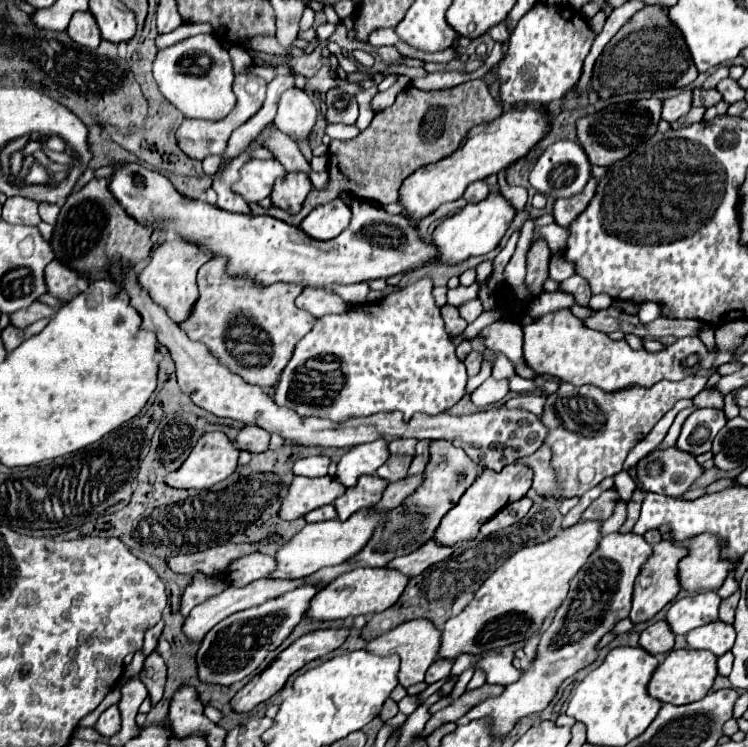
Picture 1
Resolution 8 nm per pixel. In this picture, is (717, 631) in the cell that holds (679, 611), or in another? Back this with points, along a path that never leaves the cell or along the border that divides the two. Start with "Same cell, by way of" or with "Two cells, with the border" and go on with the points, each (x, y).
Two cells, with the border (686, 635), (688, 632), (691, 632), (696, 628), (702, 627), (704, 624), (709, 624), (719, 619)

